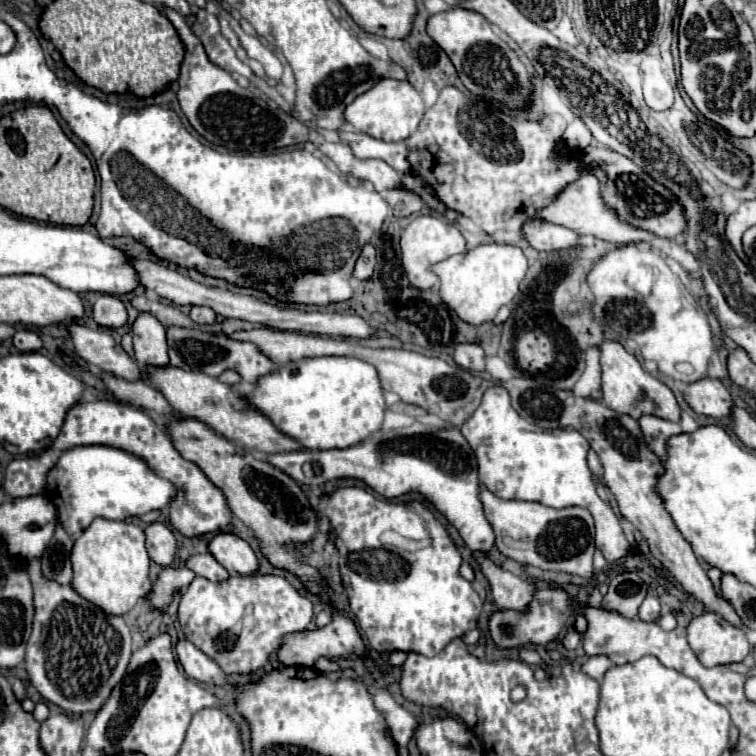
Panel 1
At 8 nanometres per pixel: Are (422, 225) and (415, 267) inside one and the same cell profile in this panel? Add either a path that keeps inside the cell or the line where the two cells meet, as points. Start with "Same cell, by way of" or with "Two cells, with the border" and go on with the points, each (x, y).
Same cell, by way of (420, 246)

